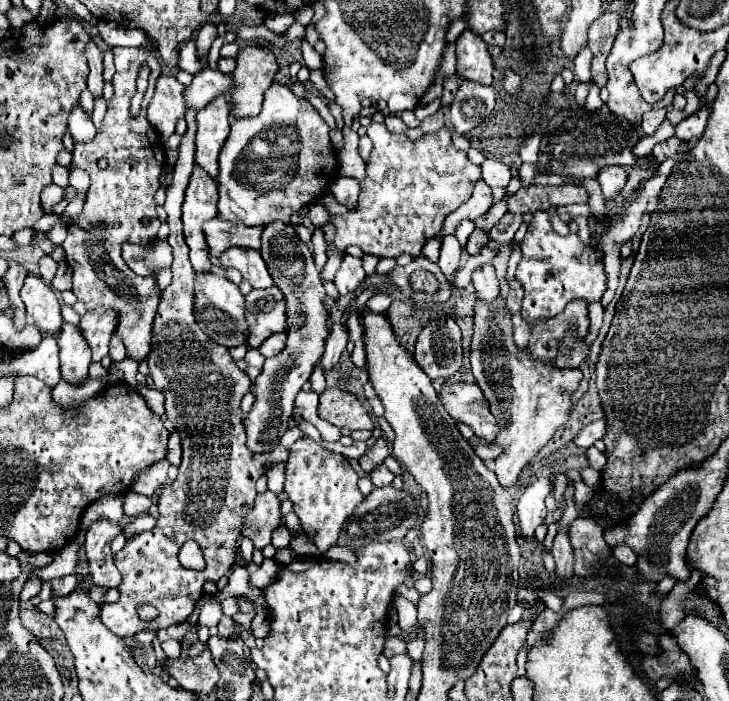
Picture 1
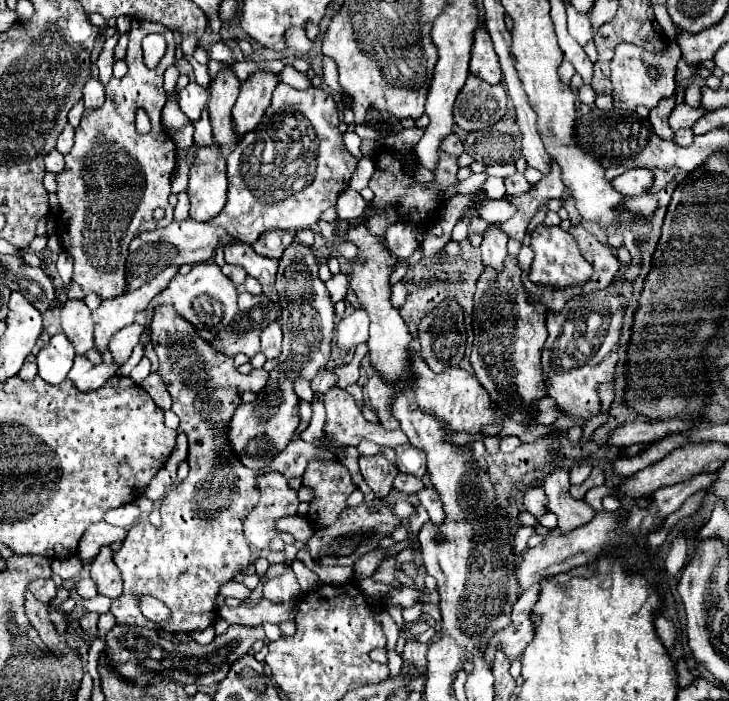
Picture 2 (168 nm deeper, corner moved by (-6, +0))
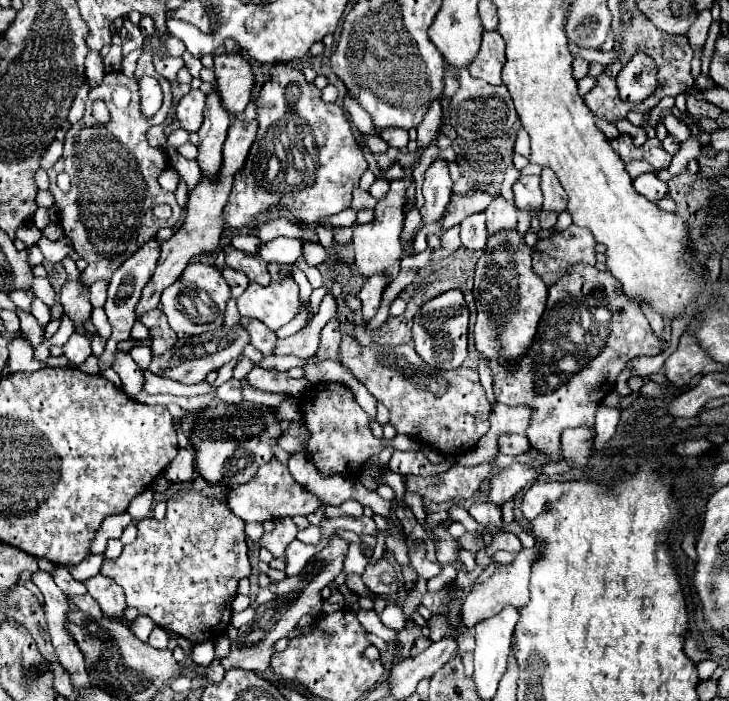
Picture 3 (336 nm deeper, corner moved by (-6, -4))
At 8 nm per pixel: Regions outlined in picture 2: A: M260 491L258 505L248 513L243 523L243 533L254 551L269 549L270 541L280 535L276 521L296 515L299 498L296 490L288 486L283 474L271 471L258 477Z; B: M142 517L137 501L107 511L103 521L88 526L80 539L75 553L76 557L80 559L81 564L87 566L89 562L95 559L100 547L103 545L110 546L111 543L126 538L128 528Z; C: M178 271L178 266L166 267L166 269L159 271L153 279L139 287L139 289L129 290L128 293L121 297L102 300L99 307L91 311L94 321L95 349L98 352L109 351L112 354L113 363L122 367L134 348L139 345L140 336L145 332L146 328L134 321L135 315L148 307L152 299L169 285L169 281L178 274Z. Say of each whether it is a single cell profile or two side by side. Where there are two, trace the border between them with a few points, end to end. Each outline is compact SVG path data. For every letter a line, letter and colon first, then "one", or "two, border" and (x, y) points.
A: one
B: two, border (103, 520), (110, 524), (122, 525), (127, 529)
C: two, border (134, 322), (122, 327), (110, 339), (108, 350)

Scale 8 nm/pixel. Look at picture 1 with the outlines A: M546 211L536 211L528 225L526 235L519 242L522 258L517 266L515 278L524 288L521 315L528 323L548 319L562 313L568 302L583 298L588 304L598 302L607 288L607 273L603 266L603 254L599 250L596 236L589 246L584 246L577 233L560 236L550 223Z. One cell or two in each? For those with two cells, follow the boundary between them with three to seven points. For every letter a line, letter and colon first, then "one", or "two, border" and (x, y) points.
A: one

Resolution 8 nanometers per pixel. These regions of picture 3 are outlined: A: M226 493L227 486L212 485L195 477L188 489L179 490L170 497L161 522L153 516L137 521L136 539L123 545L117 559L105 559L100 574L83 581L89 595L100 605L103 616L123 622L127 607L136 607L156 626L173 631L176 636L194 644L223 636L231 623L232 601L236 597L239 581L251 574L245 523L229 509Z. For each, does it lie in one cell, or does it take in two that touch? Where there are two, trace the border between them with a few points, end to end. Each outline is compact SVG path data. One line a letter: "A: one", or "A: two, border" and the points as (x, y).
A: two, border (100, 574), (109, 576), (119, 586), (124, 593), (127, 606)

